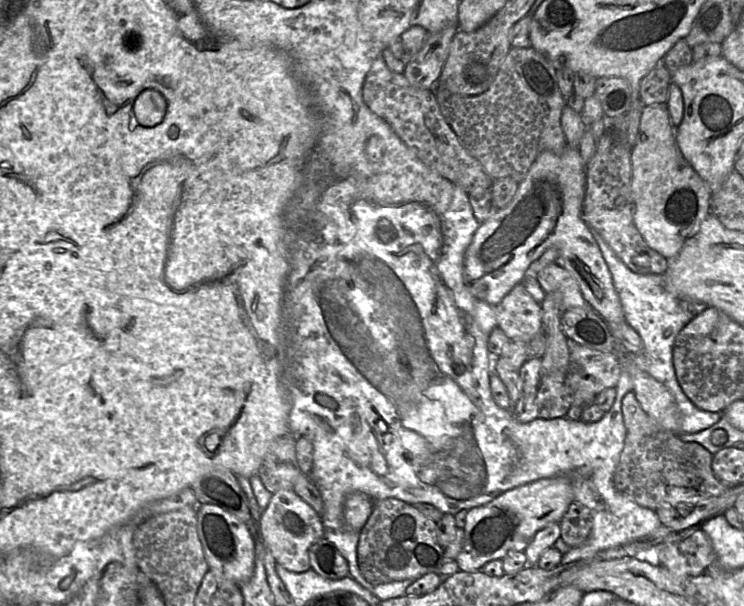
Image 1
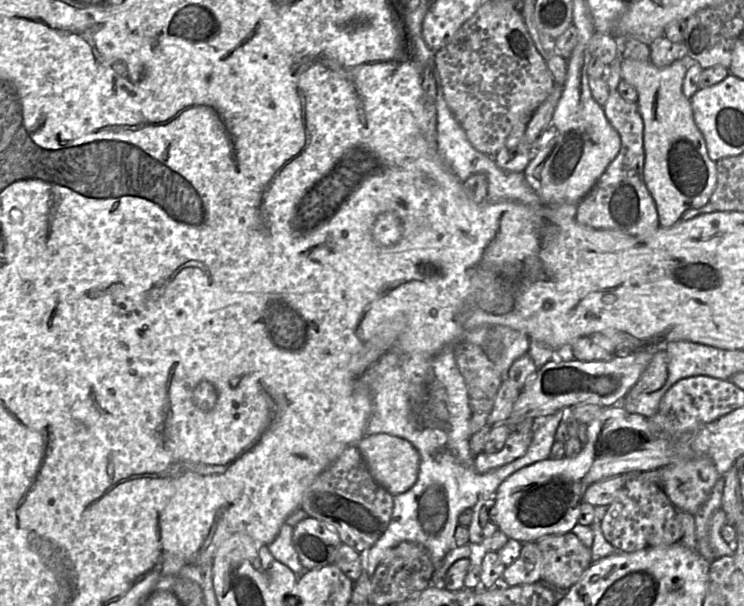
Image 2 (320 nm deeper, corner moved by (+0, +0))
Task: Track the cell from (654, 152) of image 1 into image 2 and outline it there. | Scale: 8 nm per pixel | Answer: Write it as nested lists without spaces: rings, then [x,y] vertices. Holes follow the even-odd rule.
[[[688,55],[662,68],[655,66],[650,60],[622,59],[621,62],[621,78],[633,85],[638,92],[636,104],[644,124],[644,182],[655,202],[659,225],[663,228],[675,225],[685,211],[707,204],[717,182],[716,162],[708,156],[704,137],[694,121],[690,98],[682,91],[685,74],[693,62]]]

